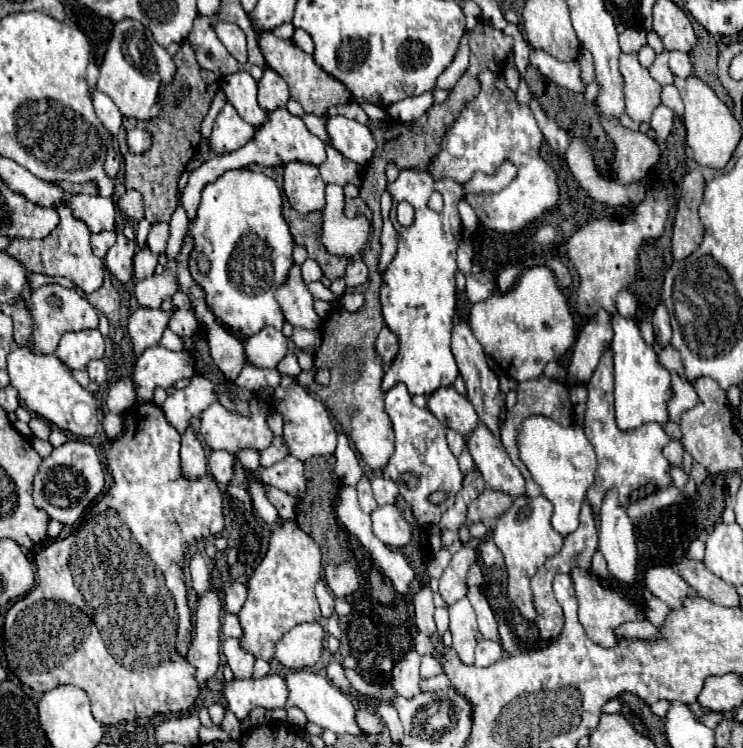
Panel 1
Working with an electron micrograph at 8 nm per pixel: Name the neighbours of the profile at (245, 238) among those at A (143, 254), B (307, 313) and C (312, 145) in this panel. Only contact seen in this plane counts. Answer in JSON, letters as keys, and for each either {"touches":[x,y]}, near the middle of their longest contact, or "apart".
{"A":"apart","B":{"touches":[275,290]},"C":{"touches":[211,182]}}

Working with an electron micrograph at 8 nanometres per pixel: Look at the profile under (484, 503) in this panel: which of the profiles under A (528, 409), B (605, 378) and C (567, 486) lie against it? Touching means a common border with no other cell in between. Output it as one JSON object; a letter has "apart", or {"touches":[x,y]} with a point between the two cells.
{"A":"apart","B":"apart","C":"apart"}

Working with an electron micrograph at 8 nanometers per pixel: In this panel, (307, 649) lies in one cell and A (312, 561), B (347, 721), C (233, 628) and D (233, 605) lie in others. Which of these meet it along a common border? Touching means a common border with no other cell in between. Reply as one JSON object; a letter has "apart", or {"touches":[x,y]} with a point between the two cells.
{"A":{"touches":[291,629]},"B":{"touches":[301,668]},"C":"apart","D":"apart"}

